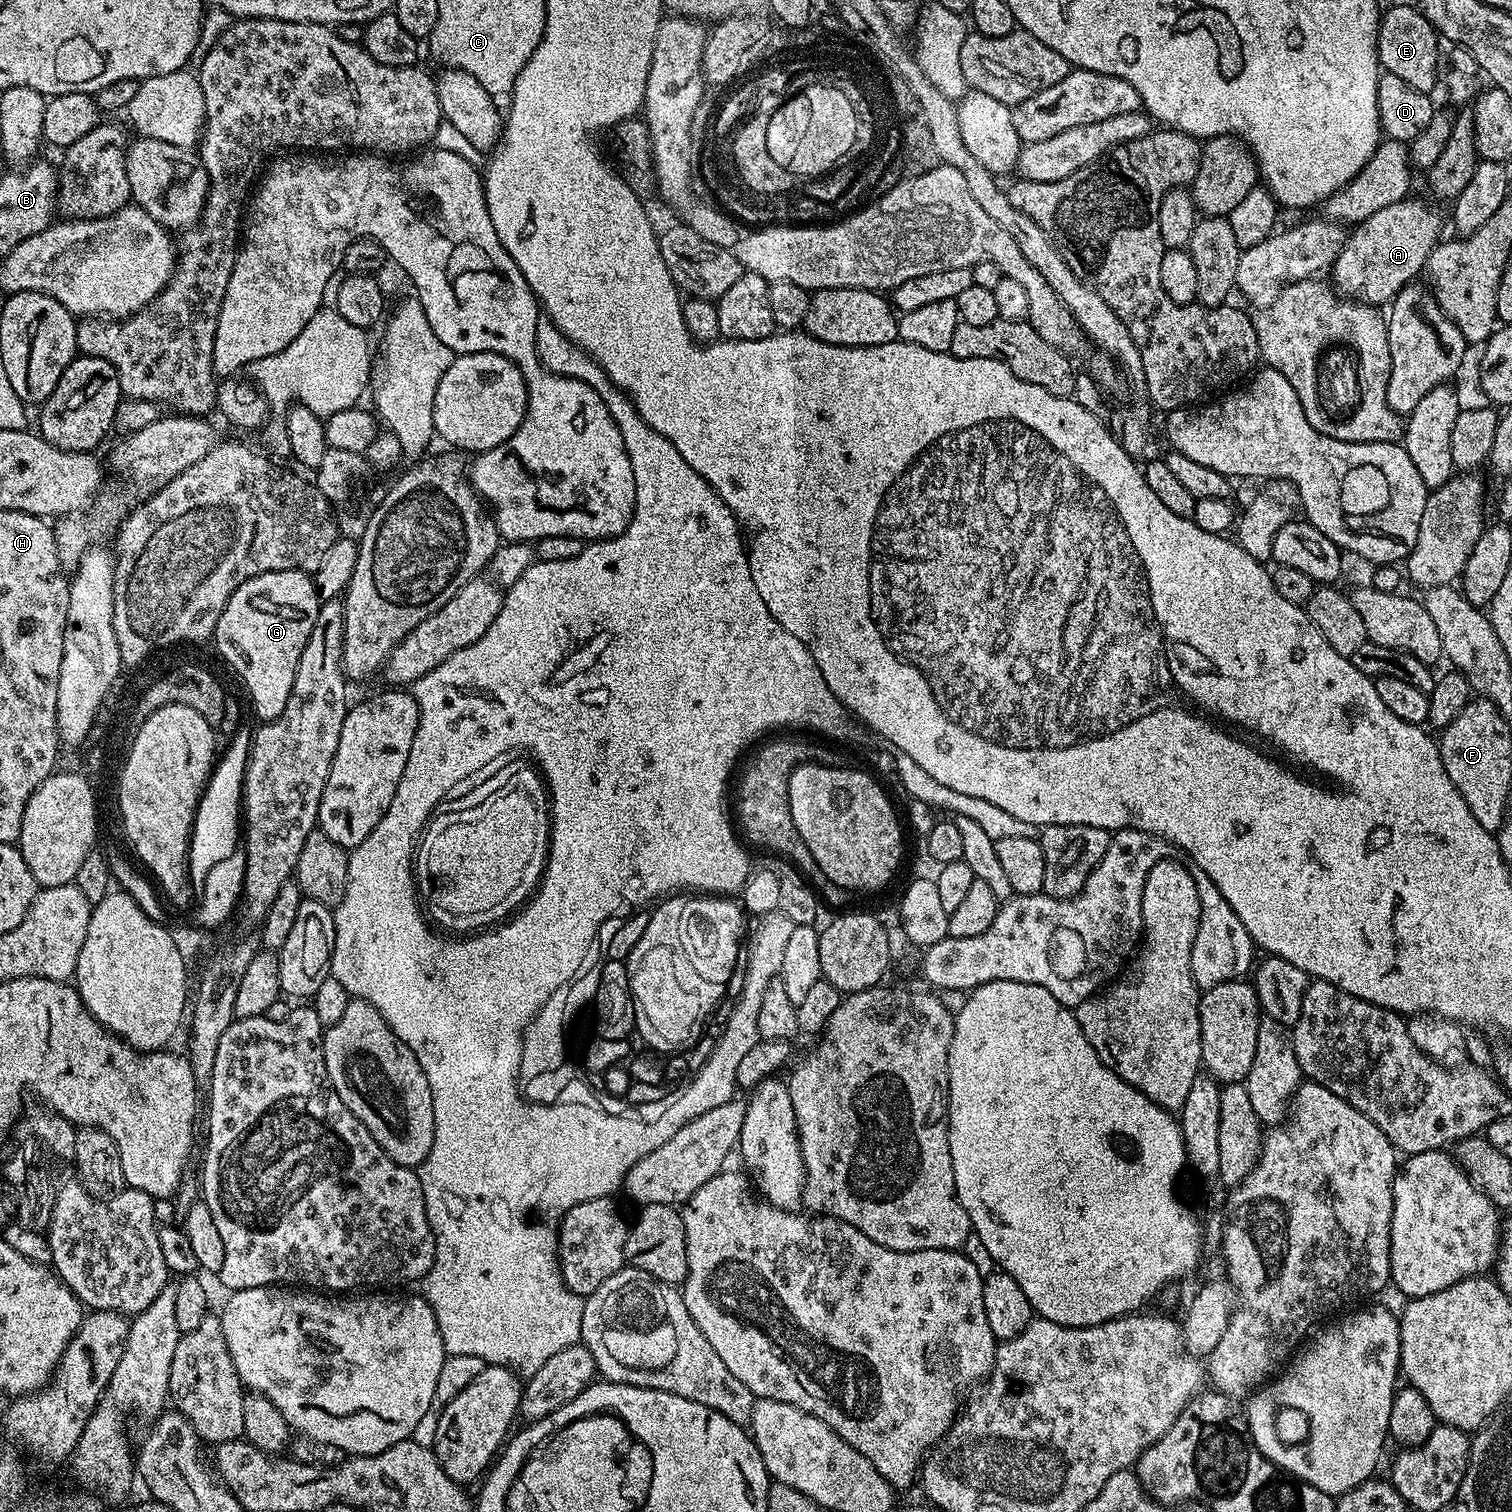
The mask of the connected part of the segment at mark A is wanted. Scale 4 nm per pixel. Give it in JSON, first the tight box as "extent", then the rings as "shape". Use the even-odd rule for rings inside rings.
{"extent":[1330,199,1441,306],"shape":[[[1412,199],[1382,206],[1378,214],[1370,214],[1370,218],[1347,233],[1342,250],[1330,269],[1330,280],[1337,293],[1373,306],[1387,305],[1395,300],[1405,284],[1413,283],[1419,272],[1421,275],[1428,255],[1441,239],[1440,216],[1431,208],[1431,203]]]}

